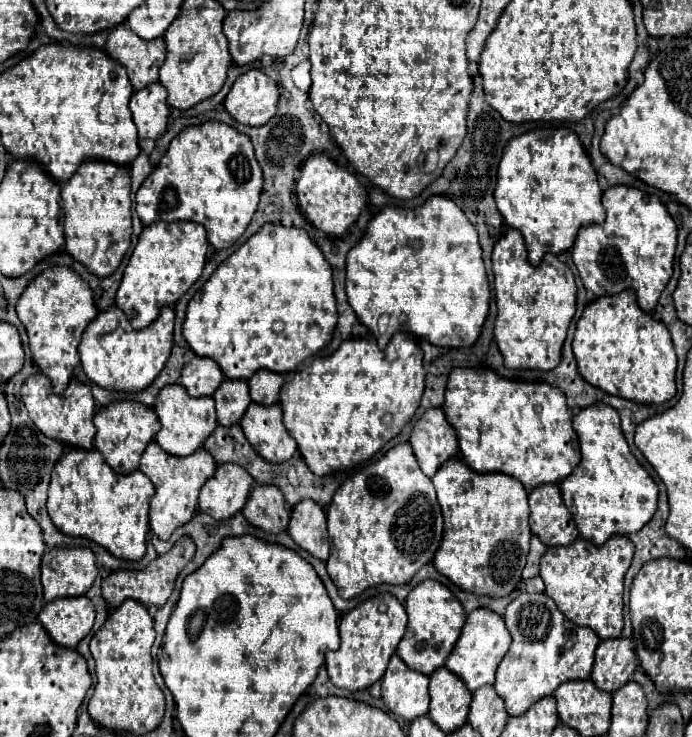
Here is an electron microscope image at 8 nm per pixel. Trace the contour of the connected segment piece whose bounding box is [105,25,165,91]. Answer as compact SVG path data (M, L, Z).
M119 25L109 33L105 53L127 69L133 89L139 91L157 83L159 67L165 61L165 43L163 39L143 41L127 25Z

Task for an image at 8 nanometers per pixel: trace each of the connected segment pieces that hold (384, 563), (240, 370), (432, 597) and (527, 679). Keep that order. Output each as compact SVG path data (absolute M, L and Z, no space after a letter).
M409 443L395 445L379 461L363 467L359 473L347 479L337 489L331 505L327 507L327 527L331 539L331 555L327 561L327 571L343 599L353 599L361 595L365 589L381 583L405 585L415 577L415 573L423 565L431 563L441 543L443 515L435 499L433 483L419 469L411 445Z
M267 223L255 235L251 235L247 239L247 243L241 245L231 257L227 257L217 267L217 271L211 275L211 279L203 285L203 289L195 293L193 301L187 307L187 317L185 317L185 323L183 323L183 337L189 341L189 347L195 351L195 355L213 359L221 367L221 371L223 371L225 377L247 381L257 369L269 369L273 373L289 373L289 371L295 371L307 357L315 355L317 351L321 351L331 341L333 331L335 331L335 325L337 325L337 305L335 305L335 295L333 295L333 277L331 277L331 267L325 261L323 253L309 239L309 235L307 235L305 229L299 229L299 227L287 229L283 225Z
M431 579L419 583L409 593L405 601L405 609L409 615L409 623L407 623L405 637L401 639L397 647L397 655L405 661L409 669L431 675L435 669L445 665L445 659L449 657L449 653L453 651L459 639L467 613L463 611L461 603L453 597L453 593L445 585L441 585L439 581L431 581Z
M521 593L507 605L503 619L513 643L497 667L497 681L493 687L505 701L511 717L523 715L541 697L553 695L565 681L589 679L599 639L589 627L579 627L561 615L547 593Z

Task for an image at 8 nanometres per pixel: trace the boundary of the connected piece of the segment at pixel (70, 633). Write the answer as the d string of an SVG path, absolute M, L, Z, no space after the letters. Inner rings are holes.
M85 595L63 597L47 603L39 613L39 621L57 645L75 649L93 627L95 607Z

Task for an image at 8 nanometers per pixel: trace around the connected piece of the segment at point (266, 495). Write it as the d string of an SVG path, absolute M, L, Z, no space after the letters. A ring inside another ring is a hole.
M257 485L243 507L243 517L267 533L281 533L289 525L287 503L275 485Z

